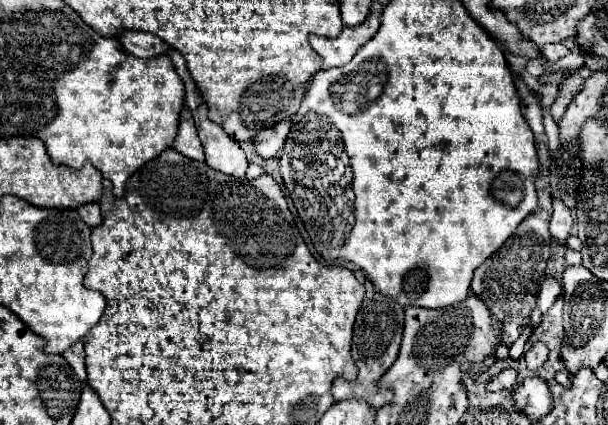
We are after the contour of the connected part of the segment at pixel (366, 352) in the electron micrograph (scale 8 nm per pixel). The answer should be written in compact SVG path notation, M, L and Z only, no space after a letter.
M375 293L373 299L365 299L359 313L357 313L357 323L355 323L355 335L353 335L353 361L359 369L359 375L355 381L343 381L335 379L331 387L331 395L335 401L345 401L345 399L363 399L371 409L379 409L391 401L391 391L381 391L377 389L377 381L381 375L395 363L399 345L401 345L403 334L403 307L395 305L393 299L387 295L383 297L381 293Z

